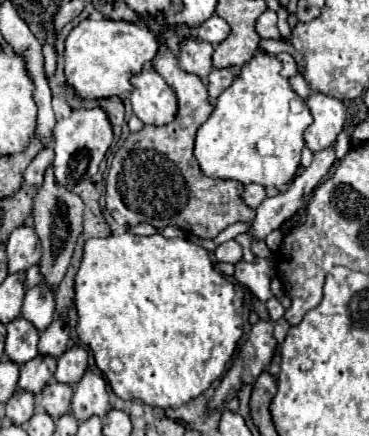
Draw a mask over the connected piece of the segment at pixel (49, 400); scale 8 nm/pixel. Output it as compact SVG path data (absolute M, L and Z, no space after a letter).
M52 380L40 392L40 406L52 418L60 418L62 414L70 412L70 398L72 398L72 394L74 394L74 388L70 384L62 384L62 382Z

